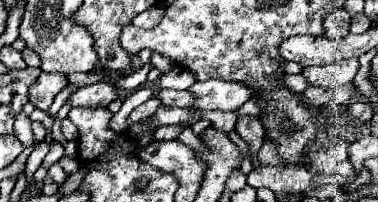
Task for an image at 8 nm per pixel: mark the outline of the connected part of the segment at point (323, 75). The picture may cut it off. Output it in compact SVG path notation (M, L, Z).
M349 58L349 60L343 60L339 64L331 64L331 66L323 66L323 68L321 66L305 68L301 74L309 82L309 86L323 86L323 88L337 90L339 86L351 84L357 70L359 70L359 60Z

